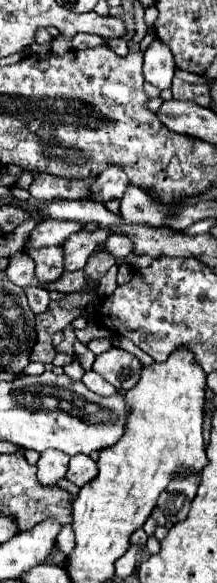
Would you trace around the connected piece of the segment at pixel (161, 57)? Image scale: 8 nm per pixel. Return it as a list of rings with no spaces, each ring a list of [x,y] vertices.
[[[155,40],[145,50],[145,64],[143,64],[145,82],[157,86],[159,90],[165,90],[171,86],[173,70],[175,70],[175,62],[169,46],[165,46],[161,40]]]

